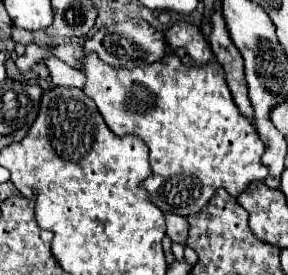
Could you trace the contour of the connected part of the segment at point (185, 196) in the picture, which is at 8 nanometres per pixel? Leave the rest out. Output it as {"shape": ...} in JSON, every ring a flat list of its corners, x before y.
{"shape":[[50,43,50,45,30,45,26,47,26,55,16,59,16,65,22,73,28,73,34,63,44,59,48,53,62,59,66,65,82,71,86,75,84,93,94,99,100,115,104,117,110,131,116,135,134,133,138,135,150,149,150,169,152,175,142,181,142,187,150,193,152,201,164,211,172,211,178,215,192,215,198,213,214,195,218,187,224,187,232,197,242,193,252,181,264,181,268,177,268,169,262,165,260,157,264,153,264,143,260,141,256,127,240,115,236,103,232,103,232,93,228,91,224,69,220,63,212,61,202,67,188,67,184,65,174,53,166,55,162,61,126,69,126,67,110,67,96,53,86,53,84,45,80,43]]}

